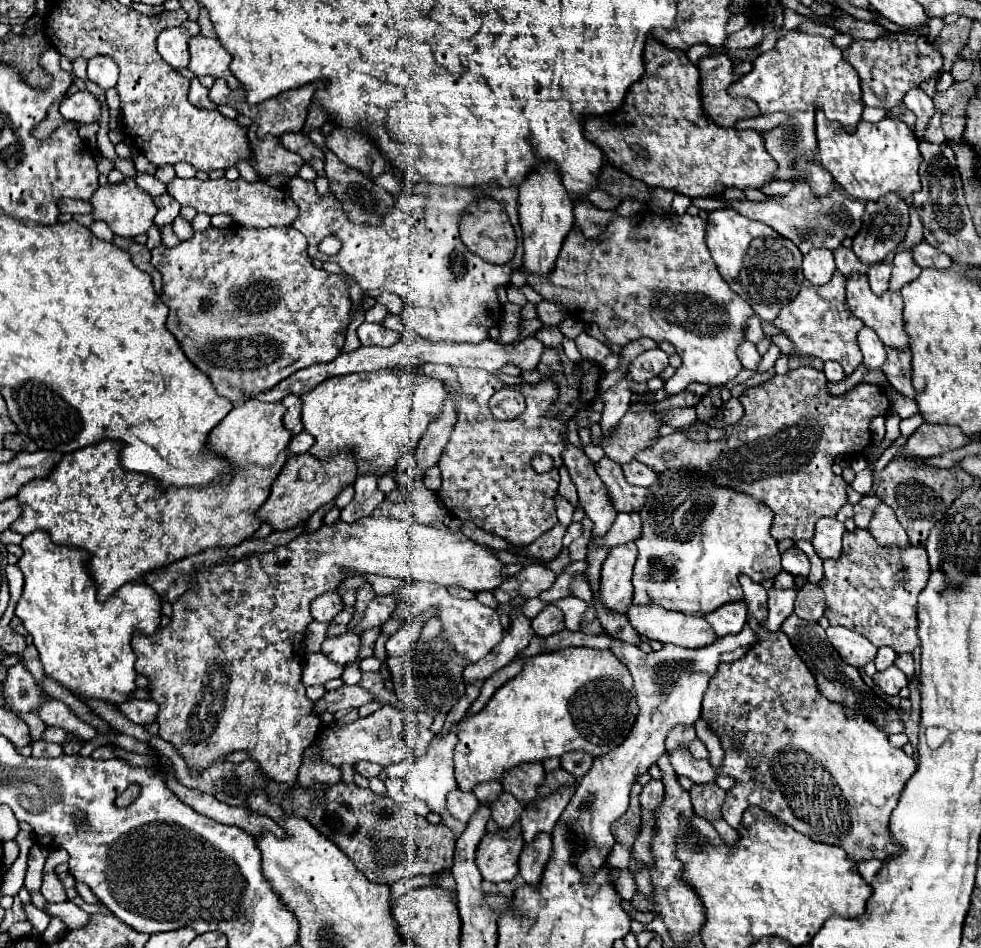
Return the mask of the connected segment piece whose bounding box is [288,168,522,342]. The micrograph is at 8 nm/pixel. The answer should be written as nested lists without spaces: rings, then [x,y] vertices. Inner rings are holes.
[[[392,168],[392,172],[400,174],[406,190],[396,196],[394,208],[384,214],[378,226],[354,224],[332,192],[320,196],[314,182],[300,180],[298,176],[292,178],[288,190],[298,206],[298,216],[292,226],[306,236],[308,254],[314,260],[340,264],[364,292],[378,288],[398,294],[404,300],[404,324],[422,338],[430,342],[486,340],[488,328],[498,326],[502,314],[496,288],[510,284],[512,272],[522,266],[522,250],[504,266],[484,262],[470,250],[462,252],[458,220],[468,202],[476,200],[476,190],[464,186],[434,186],[420,180],[416,174],[404,174],[398,168]],[[326,236],[336,236],[342,242],[338,254],[326,256],[318,250],[320,240]]]

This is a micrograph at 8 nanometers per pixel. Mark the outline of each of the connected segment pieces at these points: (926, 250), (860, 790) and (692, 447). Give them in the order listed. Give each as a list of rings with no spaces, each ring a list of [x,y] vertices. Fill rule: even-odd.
[[[920,242],[914,246],[914,262],[920,268],[936,268],[936,270],[946,270],[952,266],[952,260],[938,252],[934,246],[930,246],[928,242]]]
[[[738,576],[738,582],[744,590],[742,602],[748,606],[748,624],[758,634],[756,644],[740,660],[718,664],[702,700],[702,718],[708,722],[712,732],[718,734],[724,752],[730,756],[732,742],[732,748],[746,756],[746,770],[720,770],[720,774],[736,780],[736,784],[726,792],[722,818],[738,830],[744,810],[748,806],[760,806],[814,842],[844,848],[852,862],[870,858],[886,860],[898,852],[898,848],[890,844],[888,818],[898,804],[904,784],[914,774],[916,762],[906,756],[902,748],[894,748],[888,742],[888,734],[882,728],[876,728],[874,722],[838,702],[822,698],[814,676],[796,654],[790,640],[782,632],[768,632],[762,628],[768,612],[766,590],[748,576]]]
[[[802,366],[802,368],[790,370],[784,376],[774,376],[762,386],[748,388],[740,396],[740,402],[746,414],[738,424],[724,426],[722,440],[690,442],[682,432],[676,432],[676,434],[662,436],[652,448],[638,452],[636,460],[644,462],[656,472],[662,472],[666,470],[662,452],[666,450],[666,446],[670,446],[670,452],[674,452],[674,456],[680,456],[680,462],[684,468],[694,468],[704,474],[714,474],[714,480],[718,486],[752,494],[760,498],[764,504],[768,504],[774,512],[772,536],[776,540],[782,540],[782,538],[812,540],[814,524],[818,522],[818,518],[824,518],[824,516],[834,518],[836,512],[846,504],[848,484],[842,480],[842,476],[832,474],[834,458],[838,454],[862,454],[864,448],[872,444],[870,420],[876,416],[884,416],[890,410],[890,400],[886,392],[880,386],[862,382],[862,384],[856,384],[850,392],[834,396],[828,392],[828,380],[822,370]]]

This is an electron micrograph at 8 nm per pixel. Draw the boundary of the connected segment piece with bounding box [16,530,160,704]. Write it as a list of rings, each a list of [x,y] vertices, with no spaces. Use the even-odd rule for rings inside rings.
[[[36,530],[26,534],[22,540],[22,558],[18,560],[18,568],[24,574],[24,592],[16,606],[16,616],[22,620],[28,634],[34,638],[34,646],[40,652],[40,662],[44,672],[58,680],[62,686],[72,690],[80,698],[100,698],[114,704],[130,698],[130,692],[136,690],[136,654],[132,652],[130,638],[134,630],[150,634],[160,624],[160,596],[144,582],[126,582],[114,594],[108,596],[106,602],[96,600],[98,586],[94,584],[94,576],[88,568],[88,552],[74,546],[56,546],[50,540],[50,534],[44,530]]]

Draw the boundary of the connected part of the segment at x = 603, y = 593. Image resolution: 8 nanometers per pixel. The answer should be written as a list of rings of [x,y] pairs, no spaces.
[[[634,542],[614,546],[604,560],[602,578],[600,578],[600,600],[604,608],[612,612],[624,614],[634,598],[632,588],[632,568],[638,556],[638,548]]]

